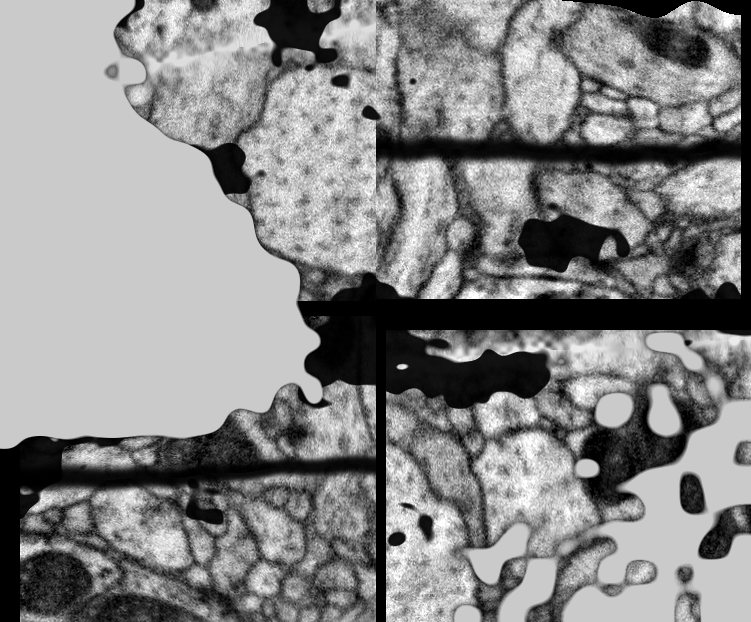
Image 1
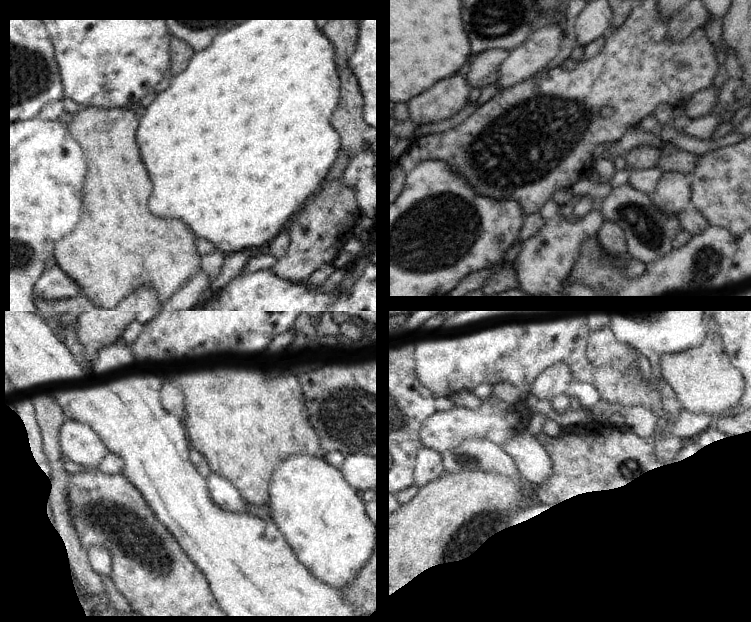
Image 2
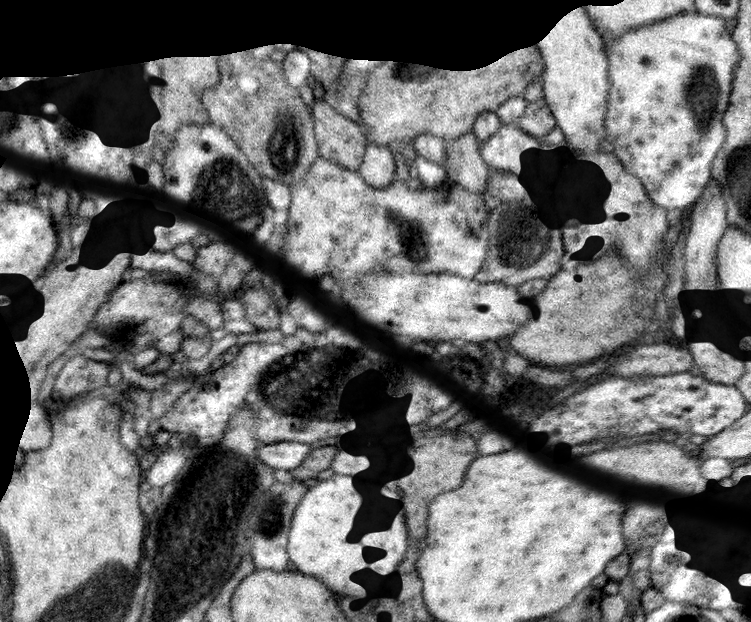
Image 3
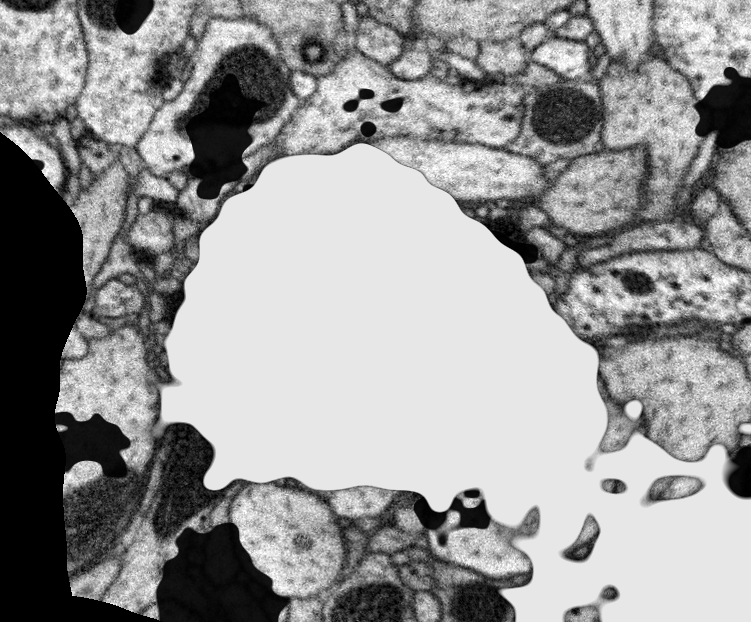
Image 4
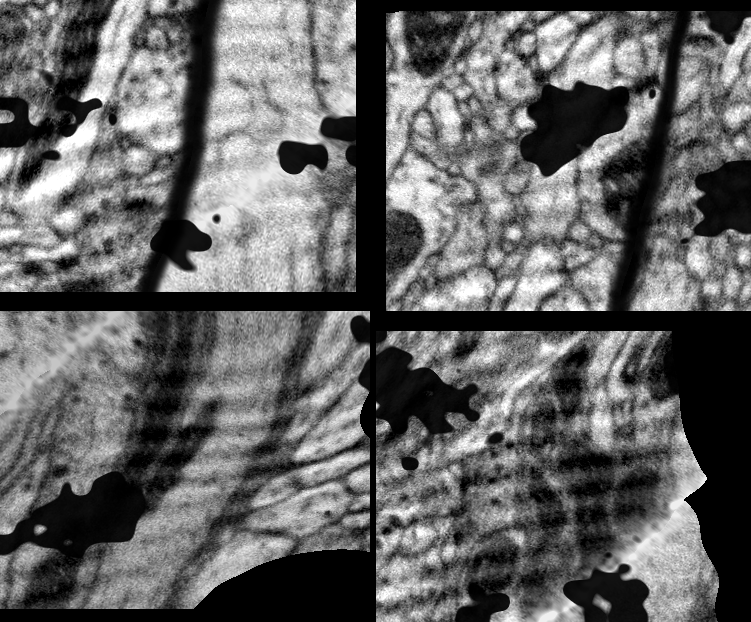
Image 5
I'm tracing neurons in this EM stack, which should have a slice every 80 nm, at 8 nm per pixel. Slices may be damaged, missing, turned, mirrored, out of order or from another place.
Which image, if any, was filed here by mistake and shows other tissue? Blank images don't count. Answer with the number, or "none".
5

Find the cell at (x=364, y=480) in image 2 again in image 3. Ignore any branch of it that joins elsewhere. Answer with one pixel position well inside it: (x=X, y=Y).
(x=512, y=149)

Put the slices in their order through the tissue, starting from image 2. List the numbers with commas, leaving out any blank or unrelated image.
2, 1, 4, 3

